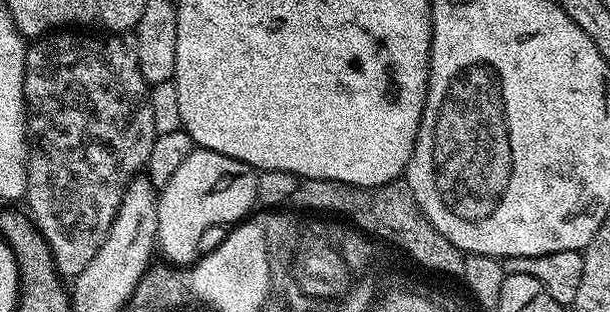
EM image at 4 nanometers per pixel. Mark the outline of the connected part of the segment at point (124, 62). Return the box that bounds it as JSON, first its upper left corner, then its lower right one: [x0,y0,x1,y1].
[23,29,156,277]

